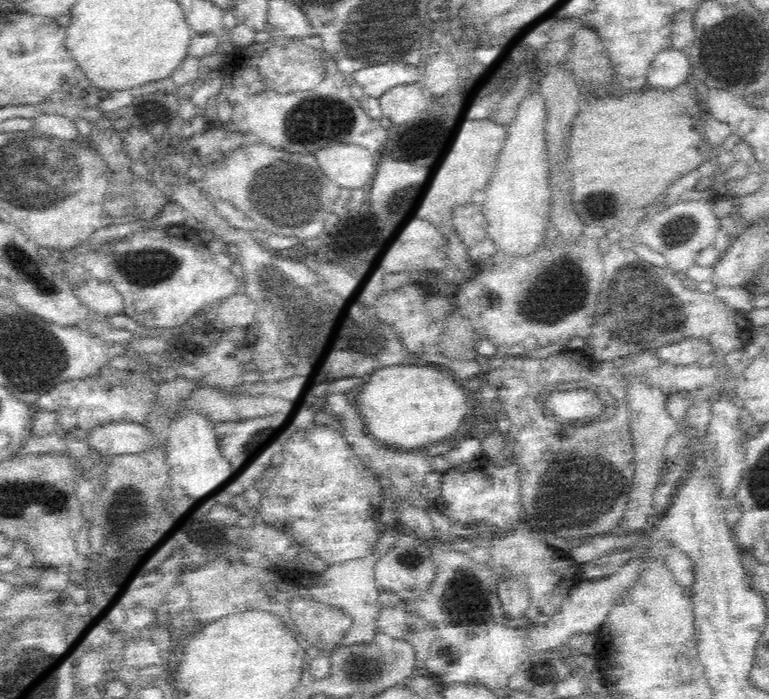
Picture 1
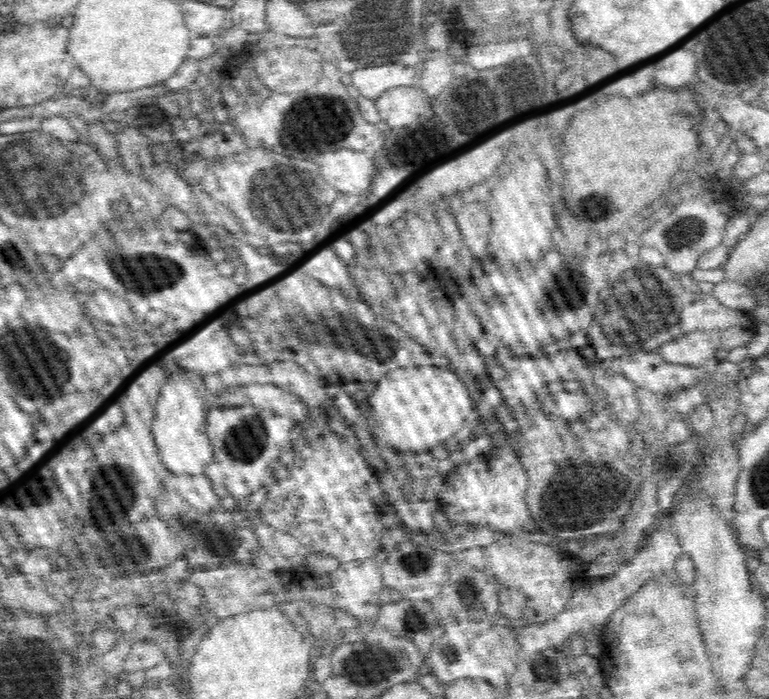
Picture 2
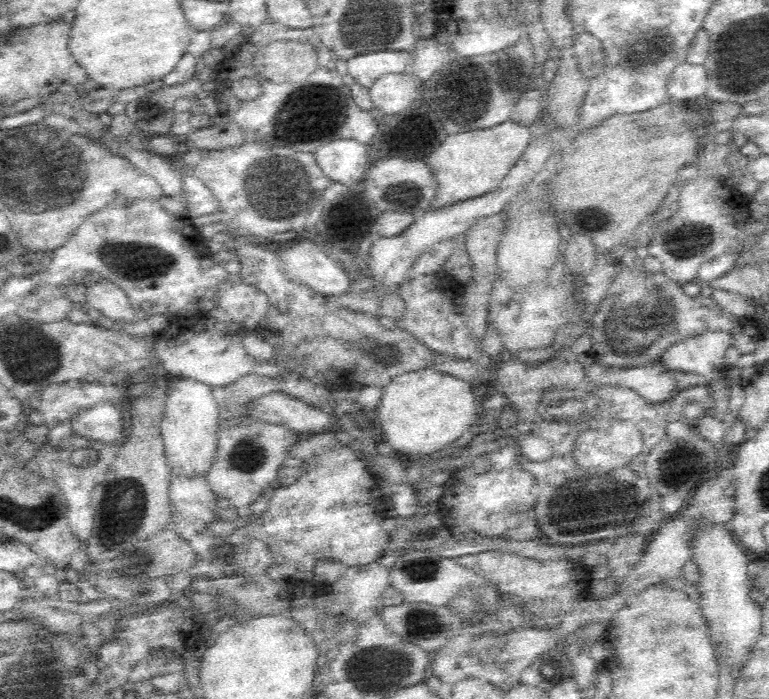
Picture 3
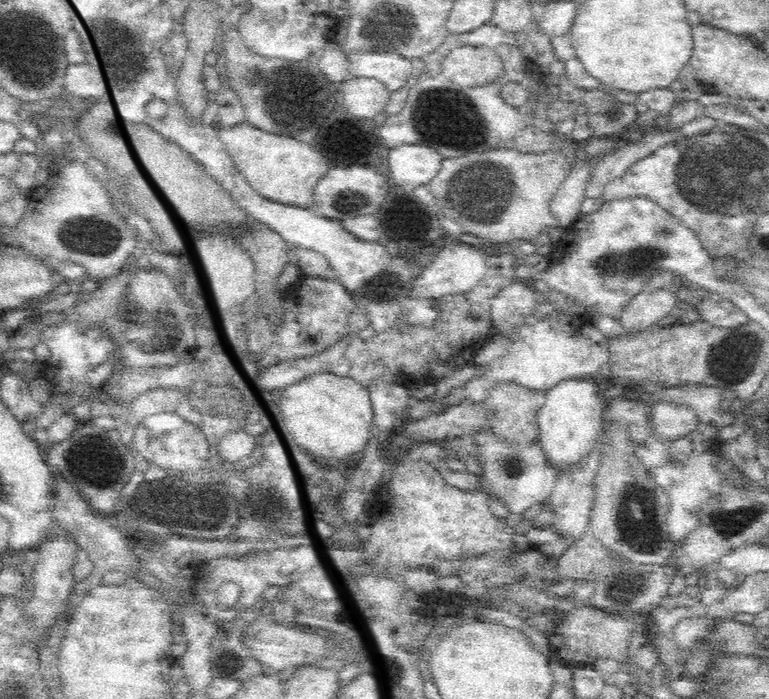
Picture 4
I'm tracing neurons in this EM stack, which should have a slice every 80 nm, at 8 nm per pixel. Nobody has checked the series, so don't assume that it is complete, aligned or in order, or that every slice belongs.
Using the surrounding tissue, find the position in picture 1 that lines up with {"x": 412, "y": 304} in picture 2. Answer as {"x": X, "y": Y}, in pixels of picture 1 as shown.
{"x": 407, "y": 304}

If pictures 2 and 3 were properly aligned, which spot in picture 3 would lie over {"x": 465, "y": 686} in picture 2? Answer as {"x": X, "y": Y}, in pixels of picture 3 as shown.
{"x": 467, "y": 689}

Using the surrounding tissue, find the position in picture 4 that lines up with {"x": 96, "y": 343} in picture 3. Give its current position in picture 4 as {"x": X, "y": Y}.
{"x": 668, "y": 345}

